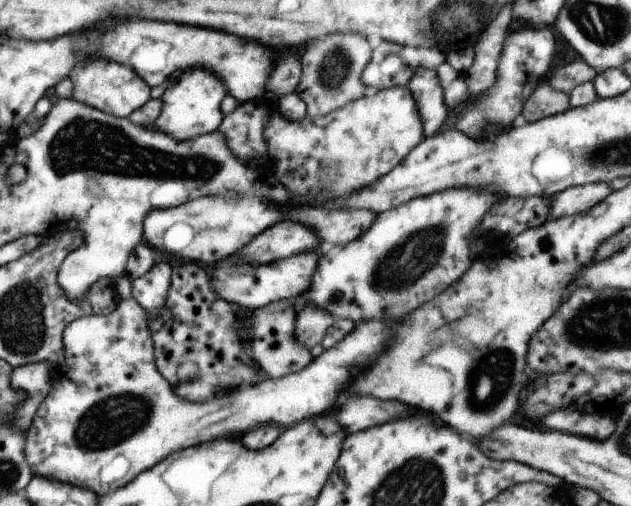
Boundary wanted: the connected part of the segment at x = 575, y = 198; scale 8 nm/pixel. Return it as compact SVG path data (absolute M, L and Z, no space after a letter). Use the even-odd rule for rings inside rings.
M596 182L565 189L564 192L549 197L550 217L573 216L588 211L612 193L614 193L613 187L608 182Z

